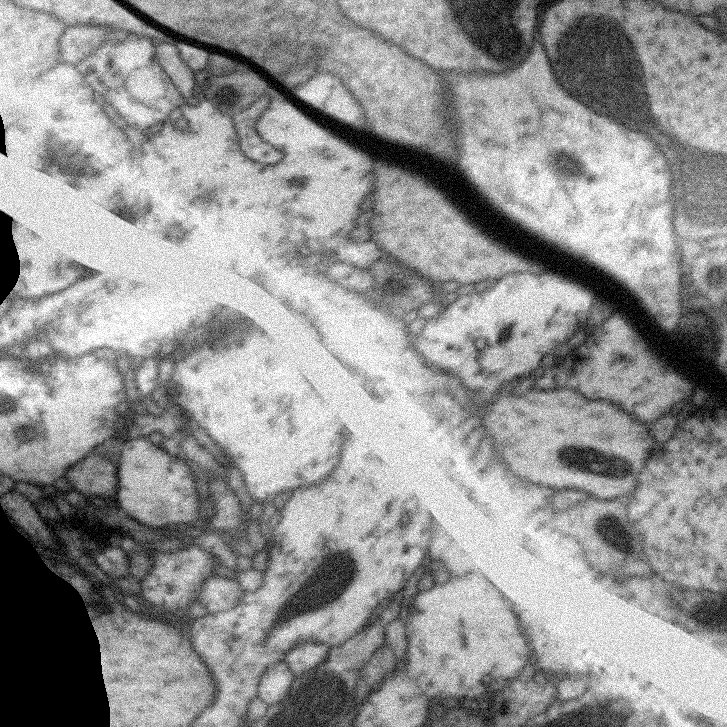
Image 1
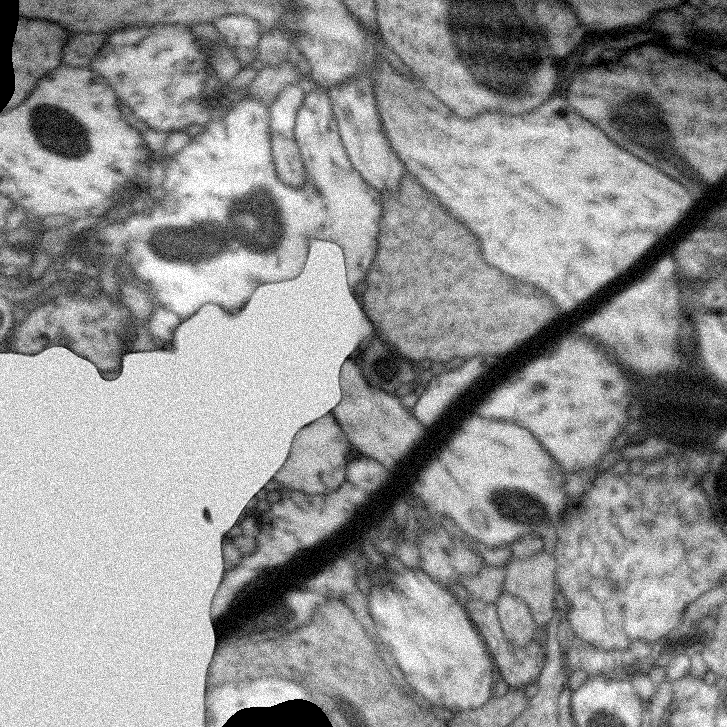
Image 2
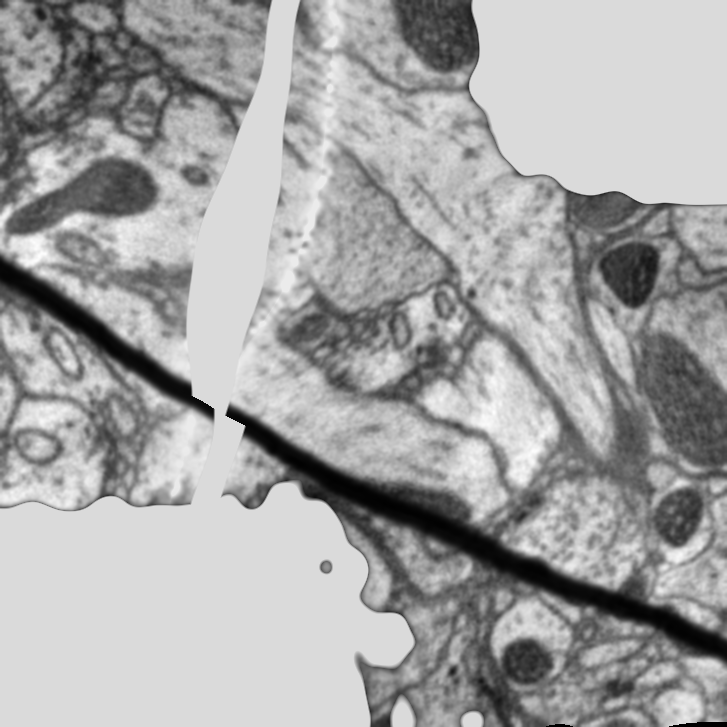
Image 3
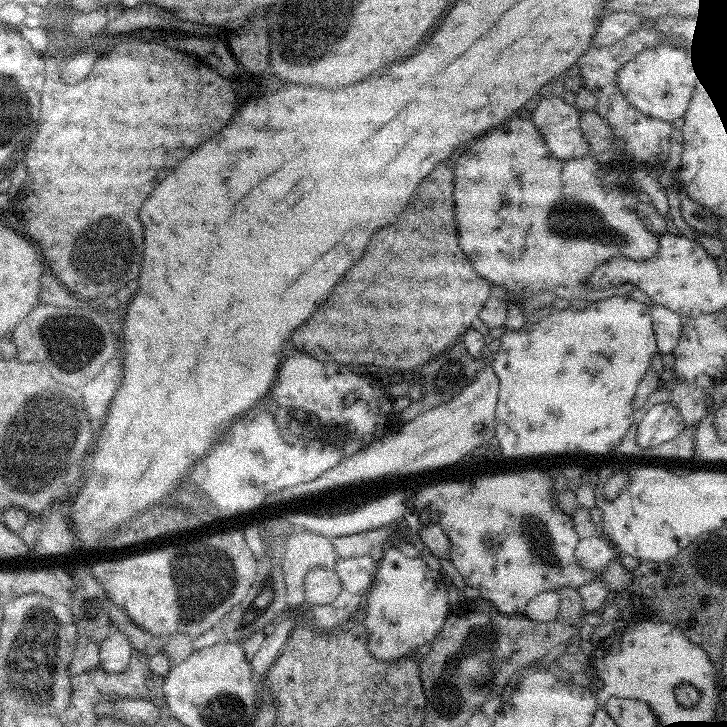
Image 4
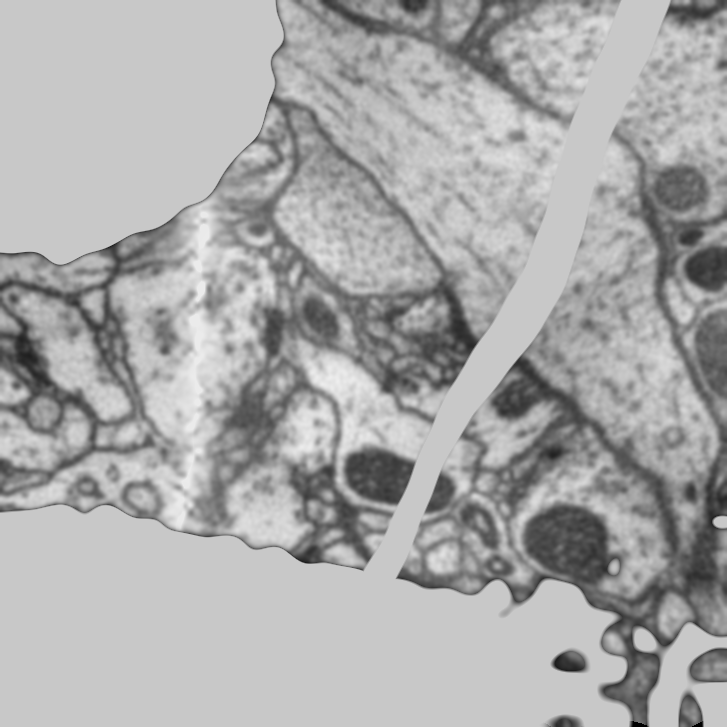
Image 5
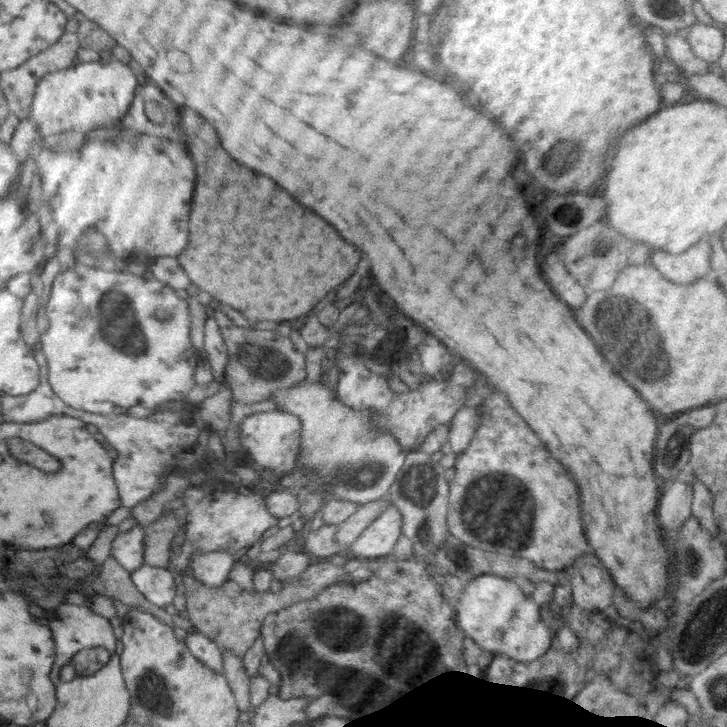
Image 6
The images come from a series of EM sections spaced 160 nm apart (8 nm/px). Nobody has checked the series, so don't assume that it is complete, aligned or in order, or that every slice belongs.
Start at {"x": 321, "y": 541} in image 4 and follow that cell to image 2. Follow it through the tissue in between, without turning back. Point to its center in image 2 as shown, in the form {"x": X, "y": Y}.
{"x": 538, "y": 584}

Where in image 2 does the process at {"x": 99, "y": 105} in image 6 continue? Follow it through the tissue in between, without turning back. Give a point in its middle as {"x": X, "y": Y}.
{"x": 289, "y": 163}

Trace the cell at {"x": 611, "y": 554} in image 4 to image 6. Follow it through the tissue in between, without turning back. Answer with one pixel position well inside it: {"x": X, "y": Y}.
{"x": 128, "y": 550}

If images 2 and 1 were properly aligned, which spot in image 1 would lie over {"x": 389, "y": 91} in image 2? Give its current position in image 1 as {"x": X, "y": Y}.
{"x": 354, "y": 75}

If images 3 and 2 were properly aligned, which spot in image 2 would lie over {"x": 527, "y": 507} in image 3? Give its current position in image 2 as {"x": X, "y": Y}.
{"x": 577, "y": 491}

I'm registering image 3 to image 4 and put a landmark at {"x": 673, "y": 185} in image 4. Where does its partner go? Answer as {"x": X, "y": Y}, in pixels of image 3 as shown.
{"x": 3, "y": 156}

